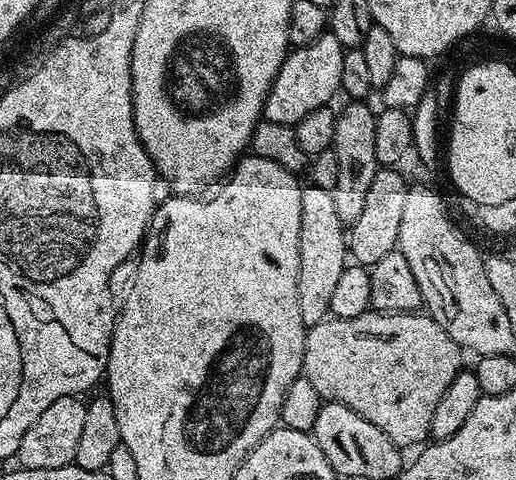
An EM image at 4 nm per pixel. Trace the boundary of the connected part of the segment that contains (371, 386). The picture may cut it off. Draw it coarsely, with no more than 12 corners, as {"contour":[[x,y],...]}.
{"contour":[[429,314],[307,328],[302,375],[399,448],[463,349]]}

